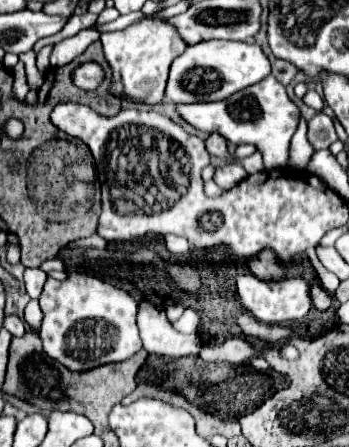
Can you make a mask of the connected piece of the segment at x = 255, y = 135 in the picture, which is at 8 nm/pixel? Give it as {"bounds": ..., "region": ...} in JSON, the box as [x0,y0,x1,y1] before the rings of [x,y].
{"bounds":[176,76,300,170],"region":[[[266,76],[256,86],[248,86],[246,90],[240,90],[222,102],[176,106],[176,112],[200,132],[218,132],[232,144],[256,144],[264,156],[265,170],[286,166],[290,138],[300,120],[296,104],[288,98],[286,88],[274,76]]]}

